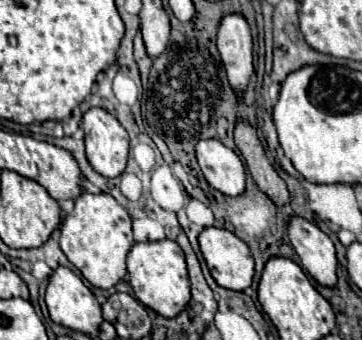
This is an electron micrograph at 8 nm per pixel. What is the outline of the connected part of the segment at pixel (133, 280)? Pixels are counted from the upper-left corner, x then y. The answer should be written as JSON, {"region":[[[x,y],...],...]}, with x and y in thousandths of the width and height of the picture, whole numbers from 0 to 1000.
{"region":[[[478,706],[373,712],[351,747],[351,800],[356,800],[356,835],[384,888],[445,929],[489,929],[528,876],[528,835],[517,812],[511,753],[494,718]]]}

